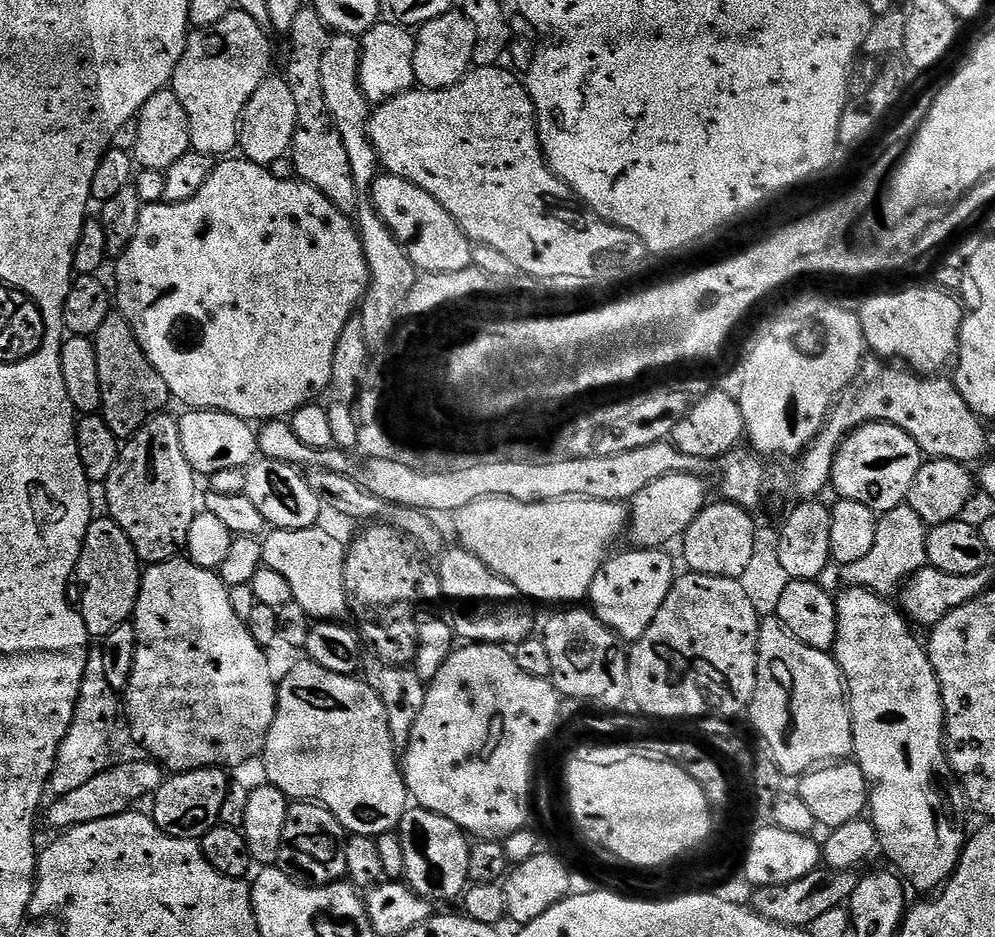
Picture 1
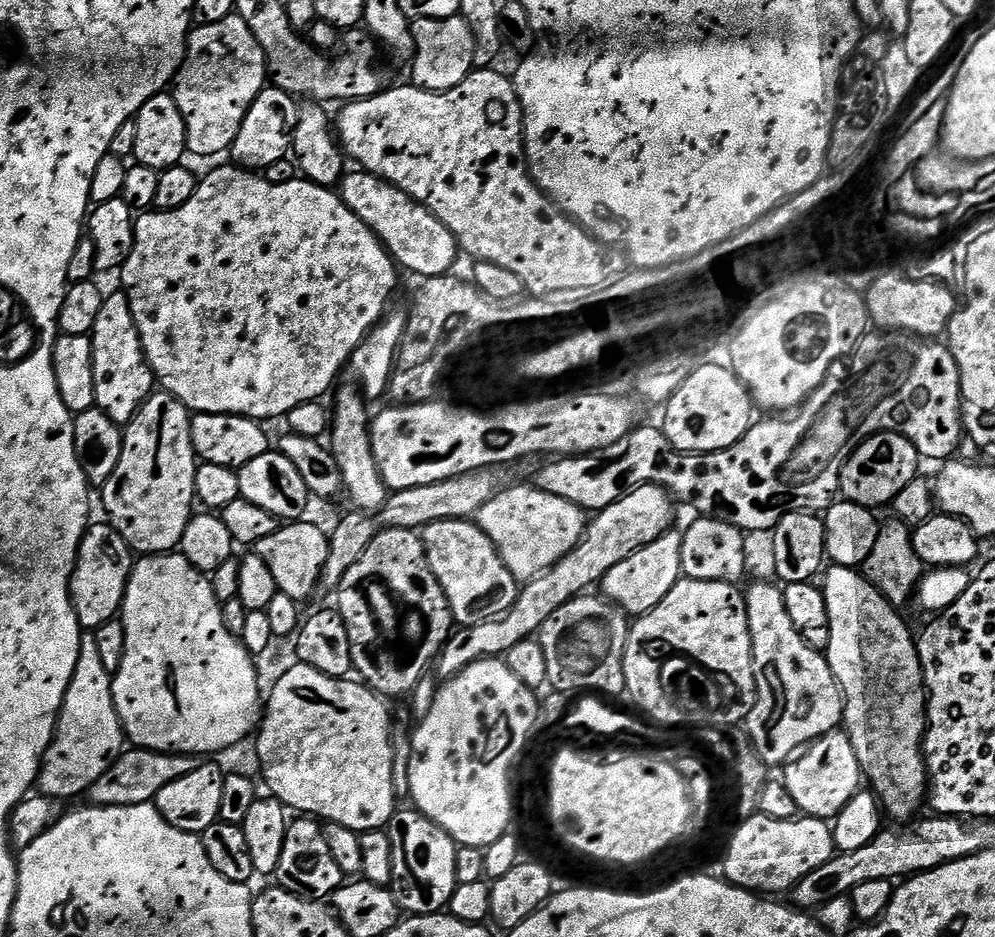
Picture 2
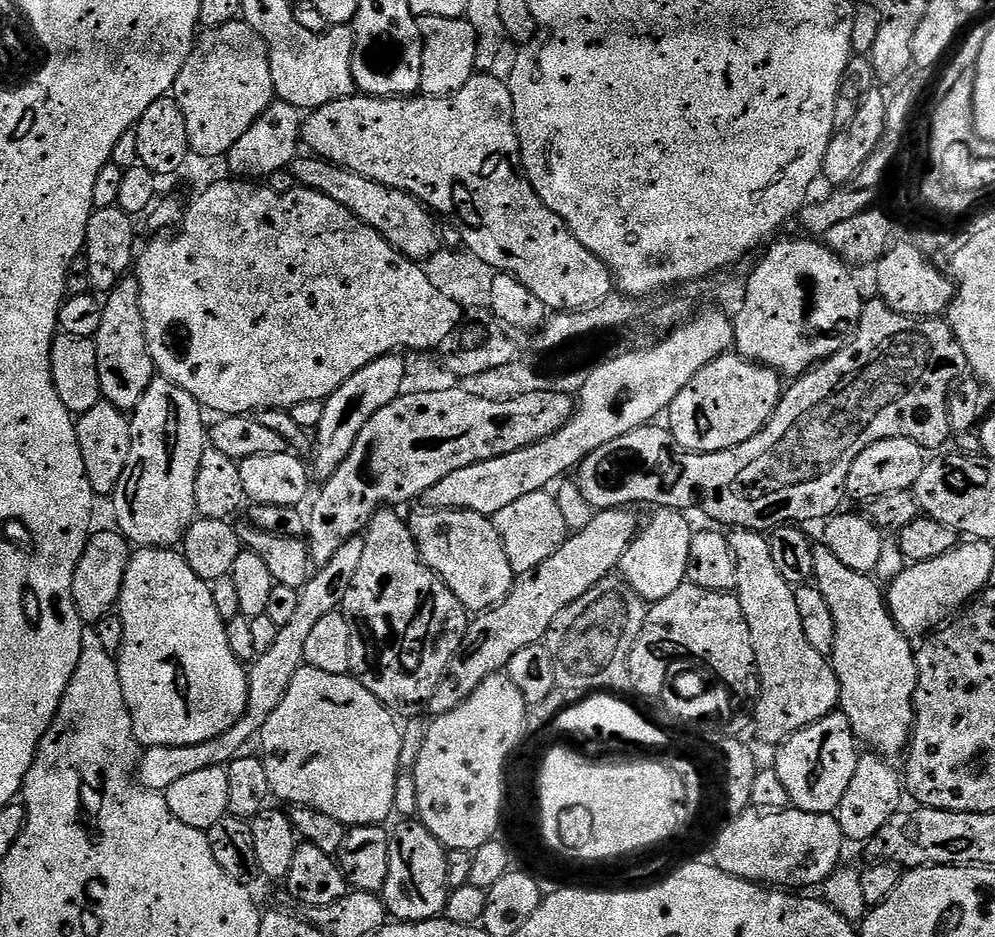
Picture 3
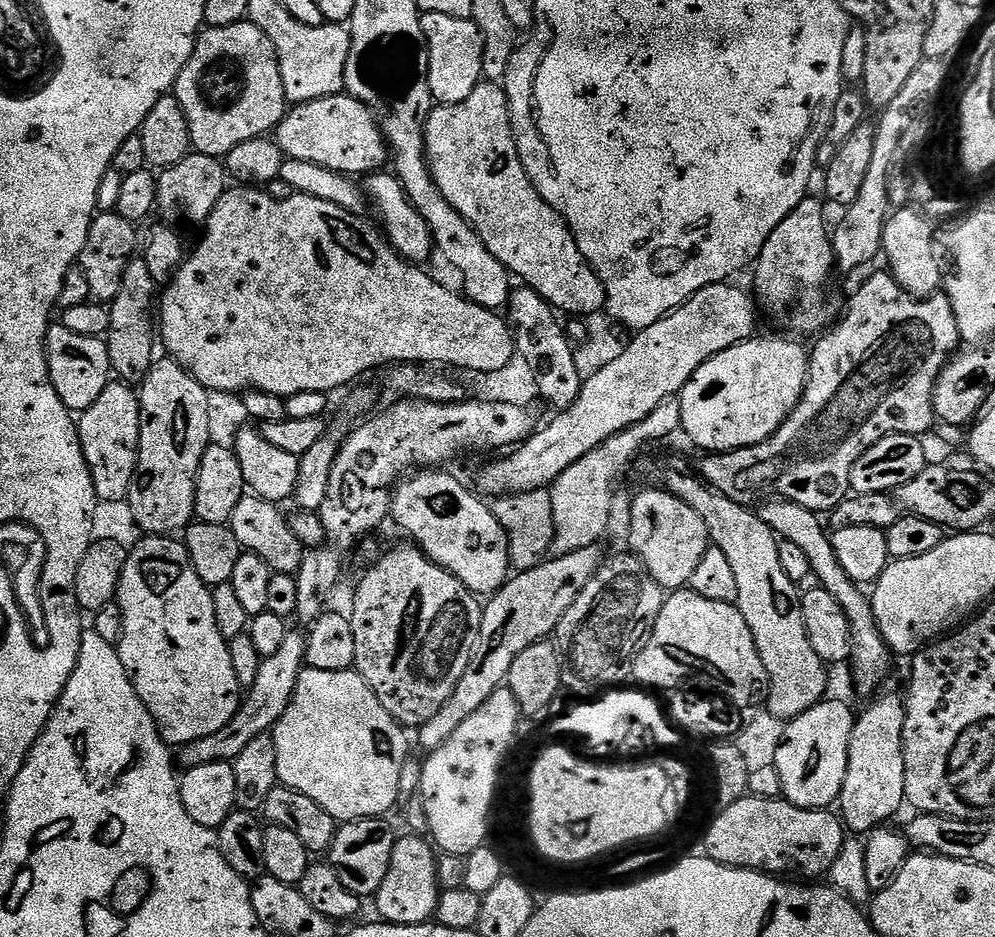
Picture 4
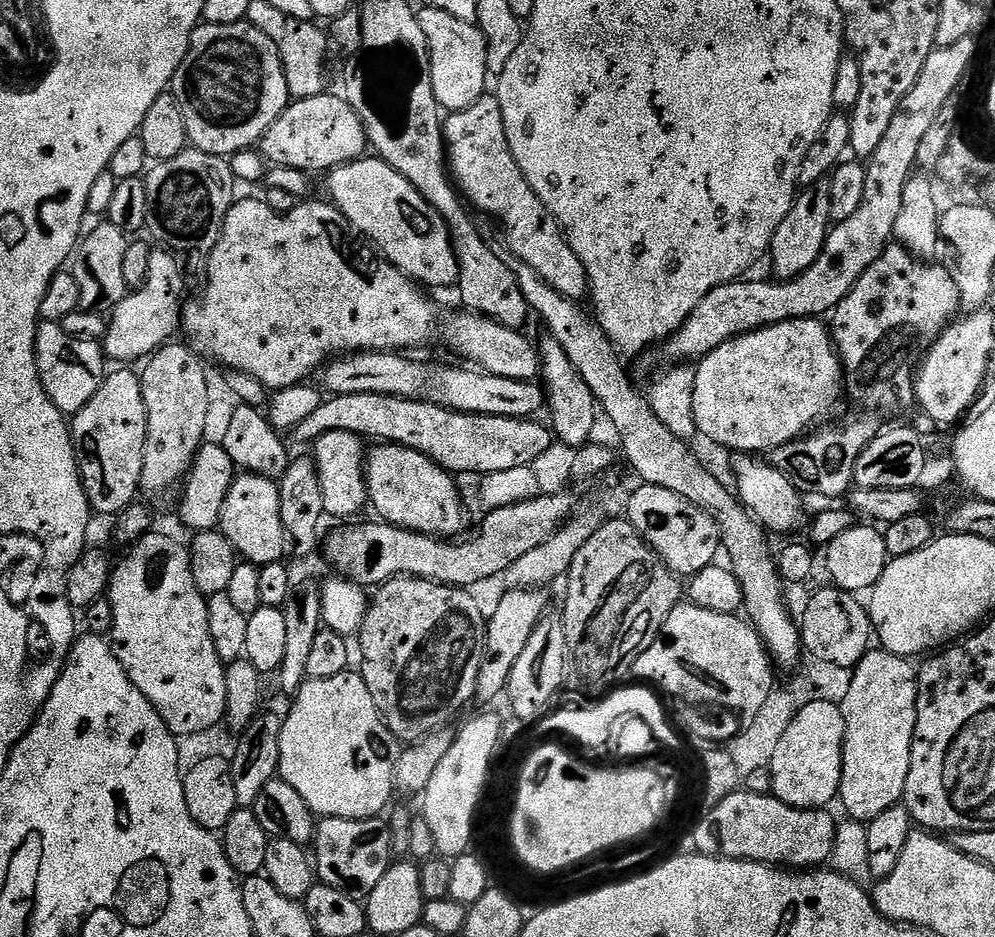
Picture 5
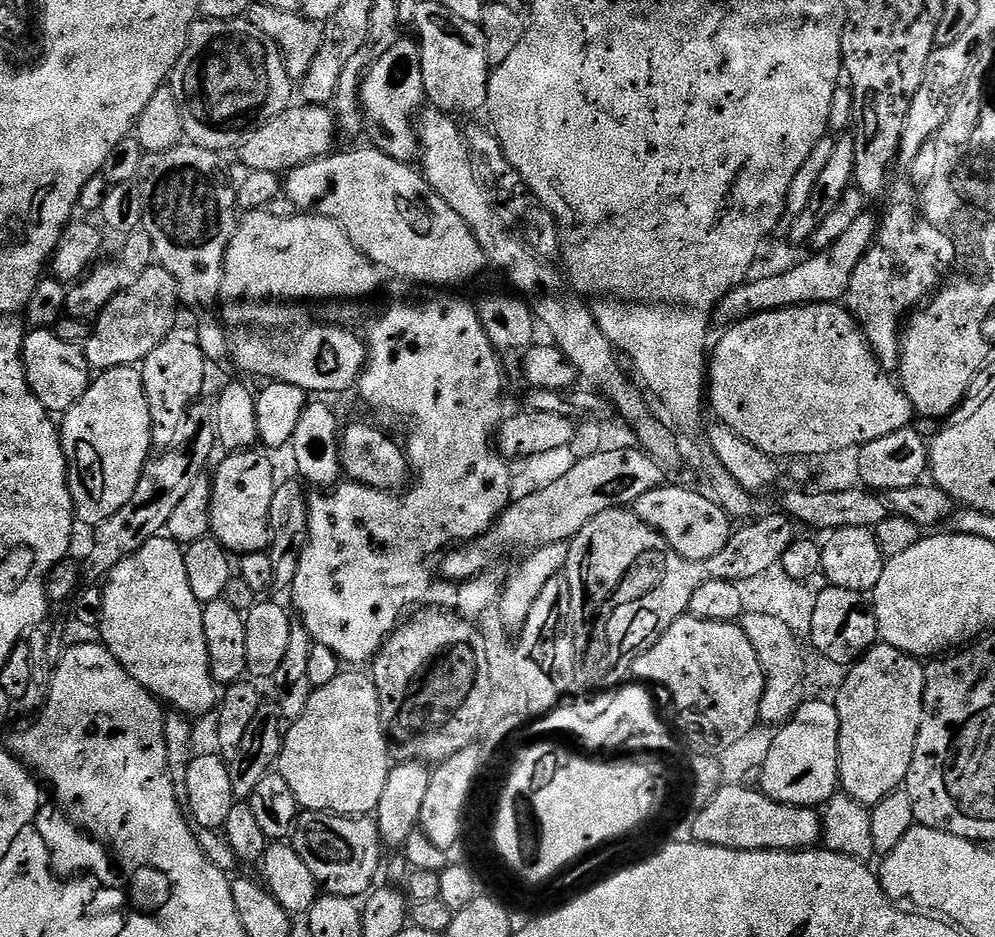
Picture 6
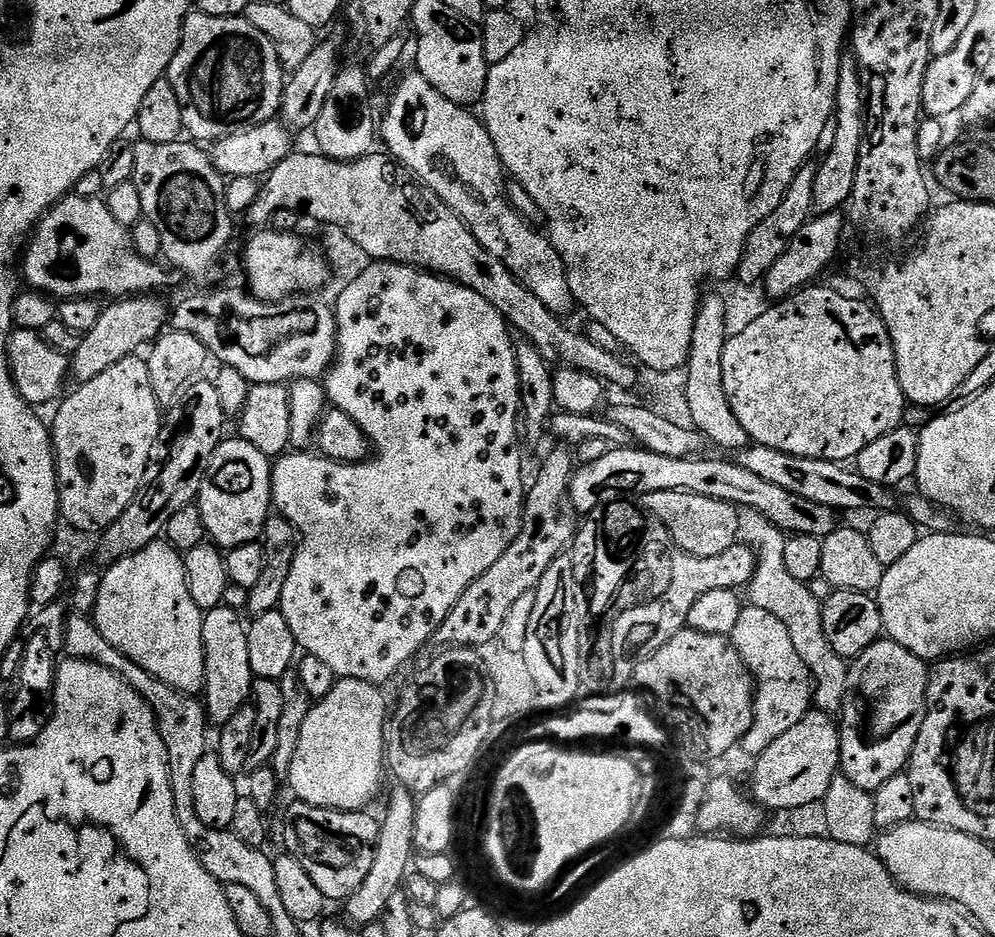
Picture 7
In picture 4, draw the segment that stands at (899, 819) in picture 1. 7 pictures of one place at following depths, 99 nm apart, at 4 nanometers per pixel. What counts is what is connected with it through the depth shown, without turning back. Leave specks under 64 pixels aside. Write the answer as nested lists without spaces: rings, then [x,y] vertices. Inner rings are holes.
[[[779,498],[769,499],[764,506],[765,508],[759,509],[758,512],[762,522],[766,522],[766,526],[771,528],[777,537],[796,543],[805,552],[806,558],[810,558],[812,576],[820,579],[817,580],[819,587],[826,589],[834,598],[834,602],[838,602],[838,606],[842,606],[842,610],[850,622],[850,634],[852,635],[852,655],[850,657],[852,680],[864,698],[871,697],[881,687],[879,684],[887,678],[888,671],[892,668],[892,659],[894,659],[892,649],[880,636],[876,619],[872,613],[871,599],[865,593],[863,596],[860,593],[863,592],[861,585],[855,584],[846,574],[846,570],[842,570],[842,566],[834,554],[834,546],[829,533],[827,531],[824,533],[824,528],[820,525],[821,517],[817,513],[806,510],[806,506],[798,506],[794,502]]]

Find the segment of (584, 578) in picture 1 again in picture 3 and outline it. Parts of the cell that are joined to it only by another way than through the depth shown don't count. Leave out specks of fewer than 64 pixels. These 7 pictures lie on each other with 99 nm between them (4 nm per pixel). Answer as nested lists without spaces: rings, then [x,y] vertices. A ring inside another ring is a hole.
[[[551,491],[526,494],[526,498],[518,498],[506,510],[498,510],[494,518],[498,534],[504,540],[504,549],[510,558],[513,573],[519,574],[546,562],[563,546],[566,539],[566,529],[562,510],[558,506],[555,495]]]

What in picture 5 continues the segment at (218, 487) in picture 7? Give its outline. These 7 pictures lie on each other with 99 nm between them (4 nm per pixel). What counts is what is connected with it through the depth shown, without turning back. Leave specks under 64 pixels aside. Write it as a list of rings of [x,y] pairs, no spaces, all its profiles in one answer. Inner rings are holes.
[[[237,475],[230,494],[226,494],[218,528],[232,544],[237,557],[247,563],[257,566],[281,563],[285,559],[286,537],[280,513],[279,483],[265,476]]]

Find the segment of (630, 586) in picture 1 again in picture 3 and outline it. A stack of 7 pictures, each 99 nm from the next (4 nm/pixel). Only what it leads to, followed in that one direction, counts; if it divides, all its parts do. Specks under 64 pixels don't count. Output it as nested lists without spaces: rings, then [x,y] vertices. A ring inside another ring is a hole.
[[[662,508],[653,511],[648,525],[641,527],[636,537],[629,544],[626,554],[618,565],[618,572],[627,580],[640,597],[646,602],[655,602],[674,594],[678,586],[688,579],[688,563],[690,562],[690,544],[694,535],[694,527],[687,520],[683,511],[674,508]]]

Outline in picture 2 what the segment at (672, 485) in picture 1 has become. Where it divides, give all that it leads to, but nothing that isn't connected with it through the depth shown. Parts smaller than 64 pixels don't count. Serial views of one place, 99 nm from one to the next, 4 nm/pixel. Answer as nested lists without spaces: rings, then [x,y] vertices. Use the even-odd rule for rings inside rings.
[[[643,484],[633,492],[627,492],[618,502],[606,506],[587,521],[584,536],[558,563],[540,576],[527,581],[519,589],[514,606],[498,620],[461,627],[453,631],[438,657],[438,672],[441,677],[451,678],[469,668],[474,662],[500,658],[518,642],[535,637],[540,628],[566,602],[587,593],[591,584],[599,585],[611,568],[618,566],[630,554],[642,550],[650,542],[662,538],[673,527],[673,497],[667,488],[656,484]]]

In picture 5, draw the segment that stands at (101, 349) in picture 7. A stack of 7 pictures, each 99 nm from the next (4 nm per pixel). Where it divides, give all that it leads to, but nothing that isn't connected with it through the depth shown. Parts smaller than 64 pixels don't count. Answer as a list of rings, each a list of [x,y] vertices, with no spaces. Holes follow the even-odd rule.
[[[154,250],[150,254],[150,270],[143,284],[139,288],[131,289],[121,304],[111,309],[108,333],[104,335],[102,341],[105,357],[109,361],[117,360],[120,363],[117,365],[120,366],[131,365],[128,364],[131,360],[143,361],[175,337],[172,335],[178,332],[182,324],[182,305],[185,303],[186,295],[184,296],[184,280],[180,277],[180,264],[174,257],[176,256],[171,251]]]

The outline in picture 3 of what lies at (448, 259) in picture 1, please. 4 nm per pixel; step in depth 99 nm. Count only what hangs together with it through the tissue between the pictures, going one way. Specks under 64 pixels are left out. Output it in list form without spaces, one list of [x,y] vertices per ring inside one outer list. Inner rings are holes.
[[[315,154],[303,155],[297,155],[290,165],[299,187],[312,188],[326,198],[334,198],[334,202],[350,210],[363,224],[373,228],[382,238],[386,238],[386,242],[390,242],[390,246],[401,256],[425,262],[438,252],[441,244],[440,232],[436,229],[437,217],[415,196],[366,178],[362,174],[354,174],[350,170],[331,164],[329,160],[321,160]]]

